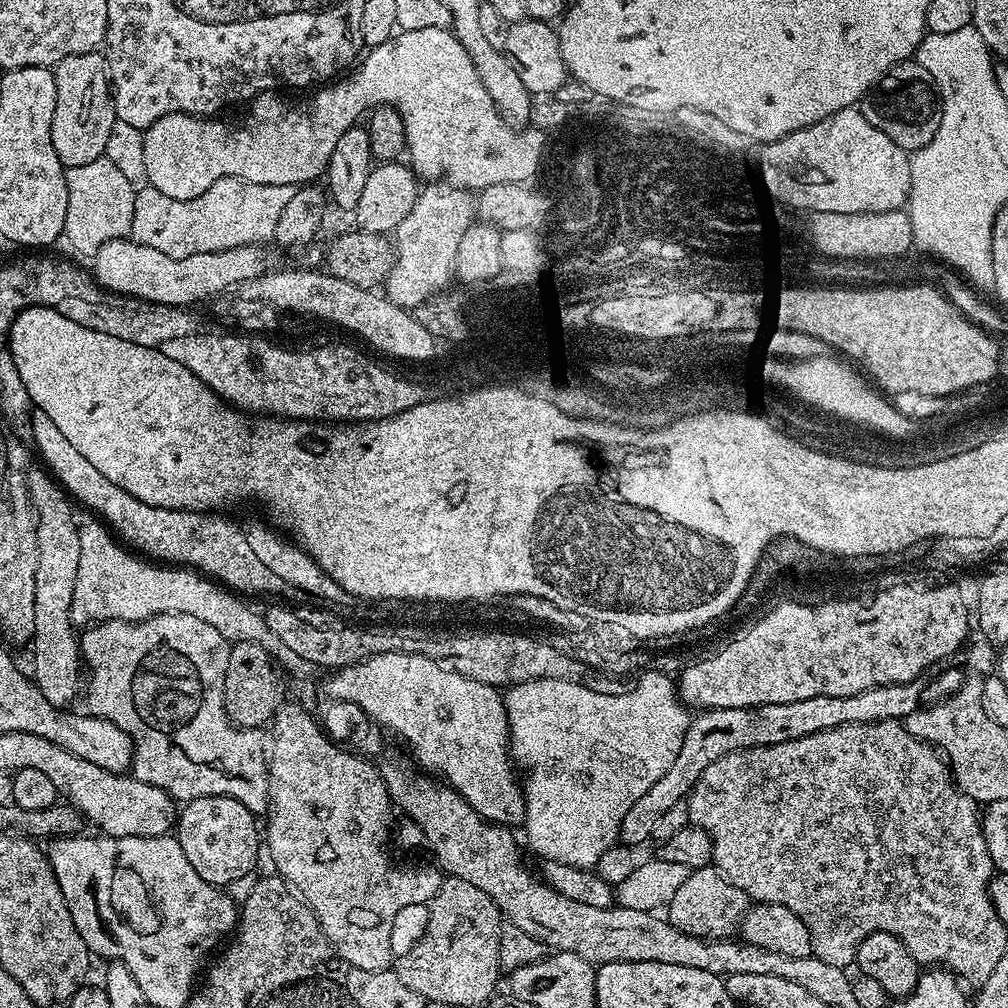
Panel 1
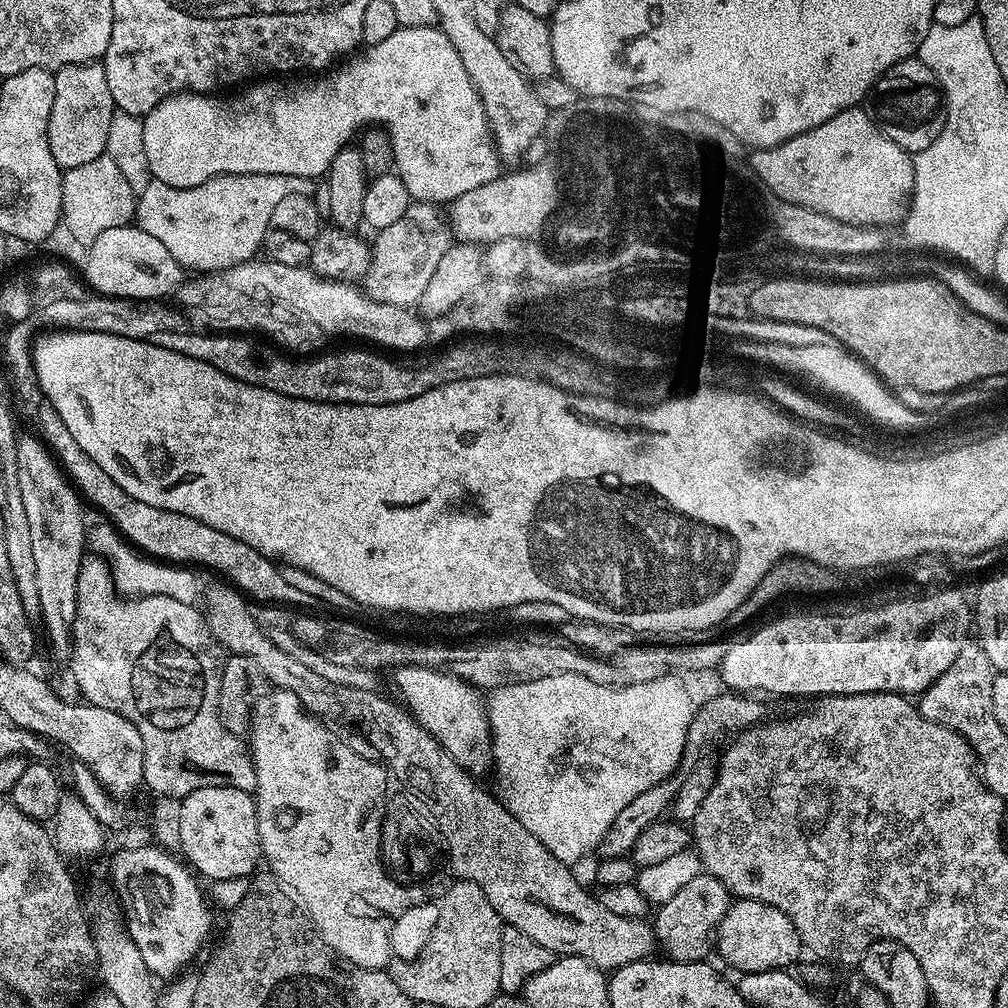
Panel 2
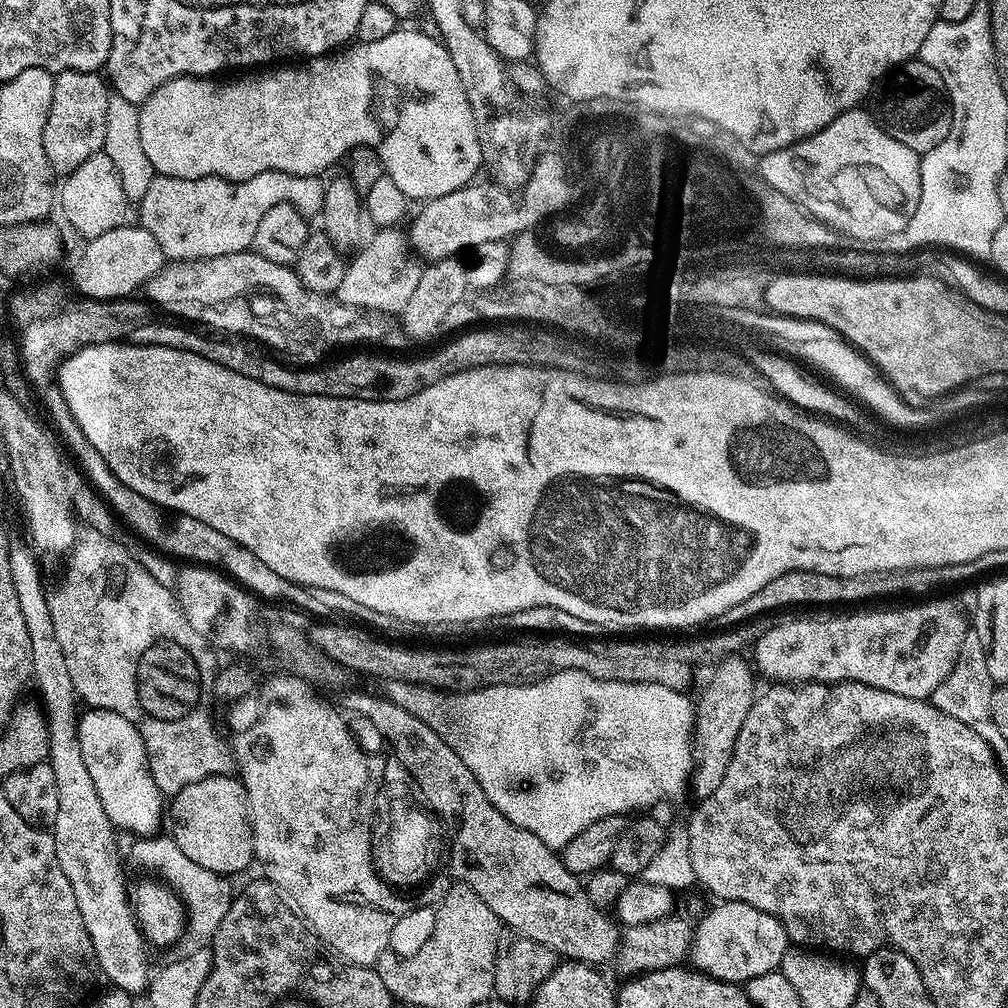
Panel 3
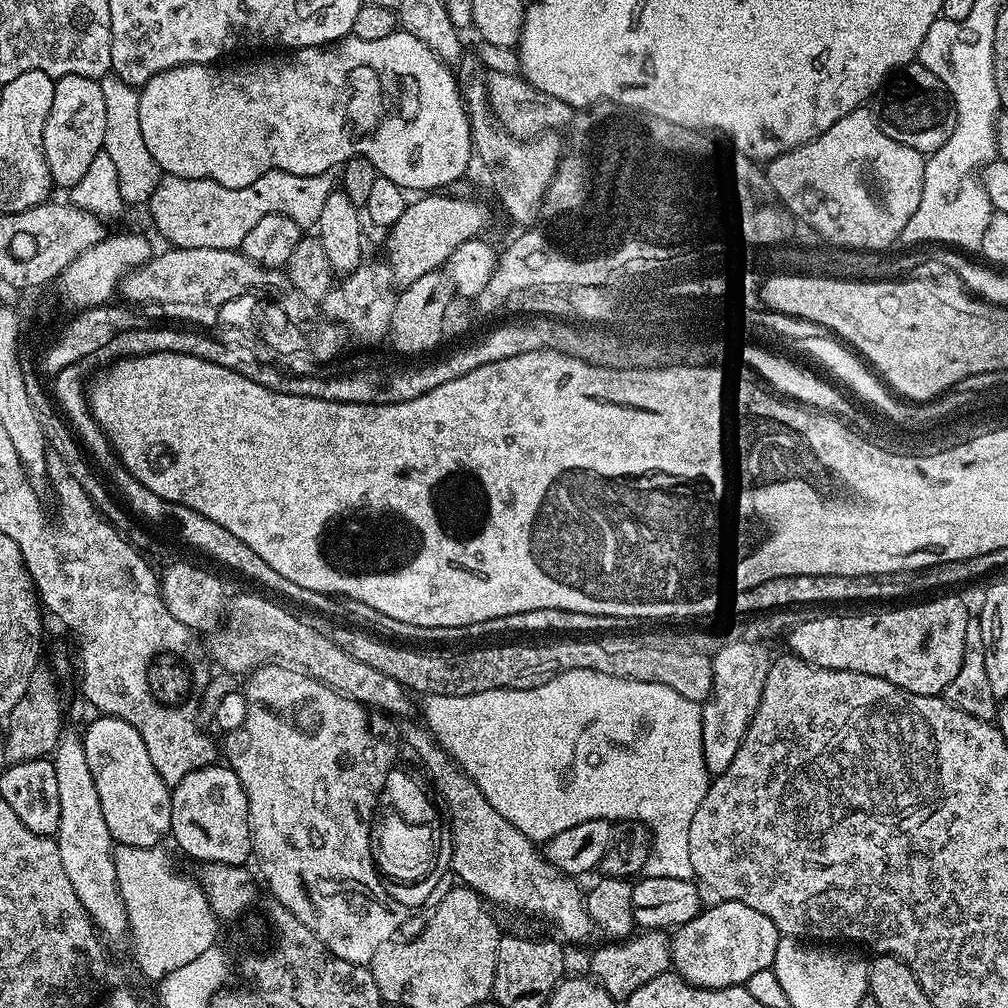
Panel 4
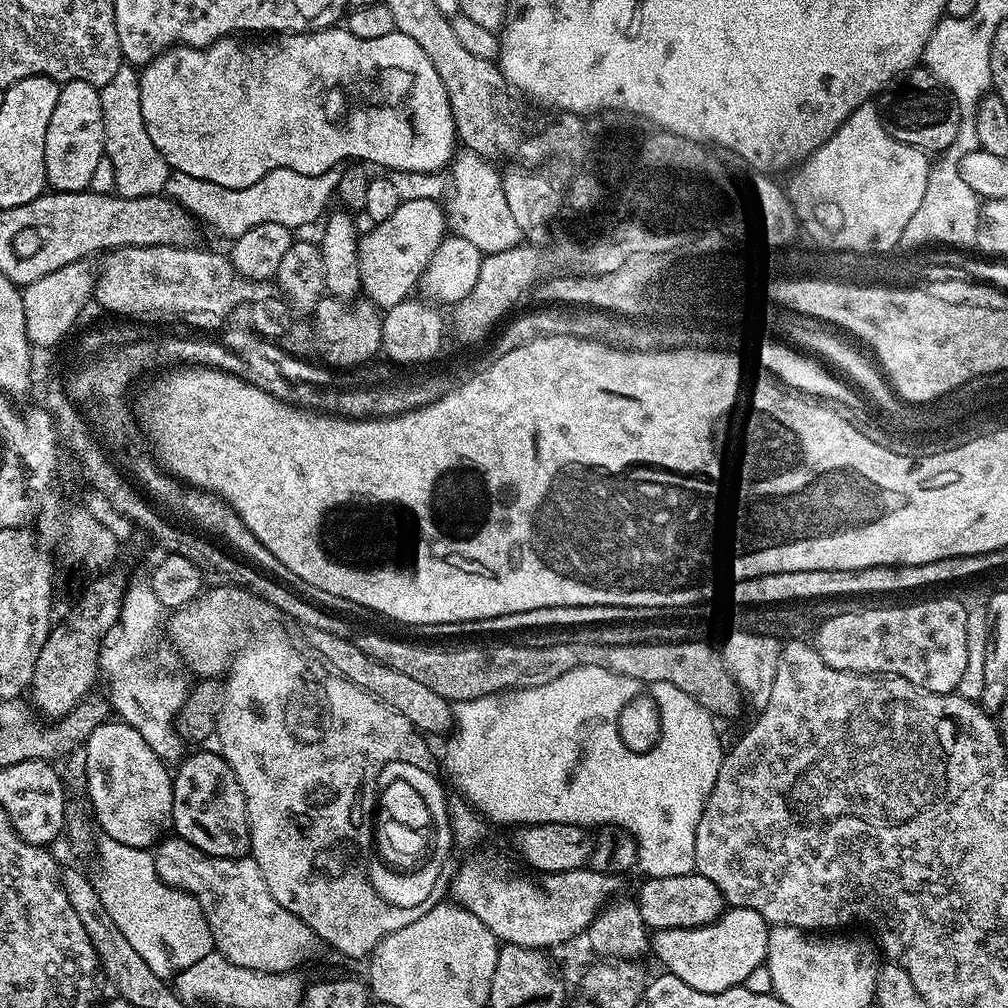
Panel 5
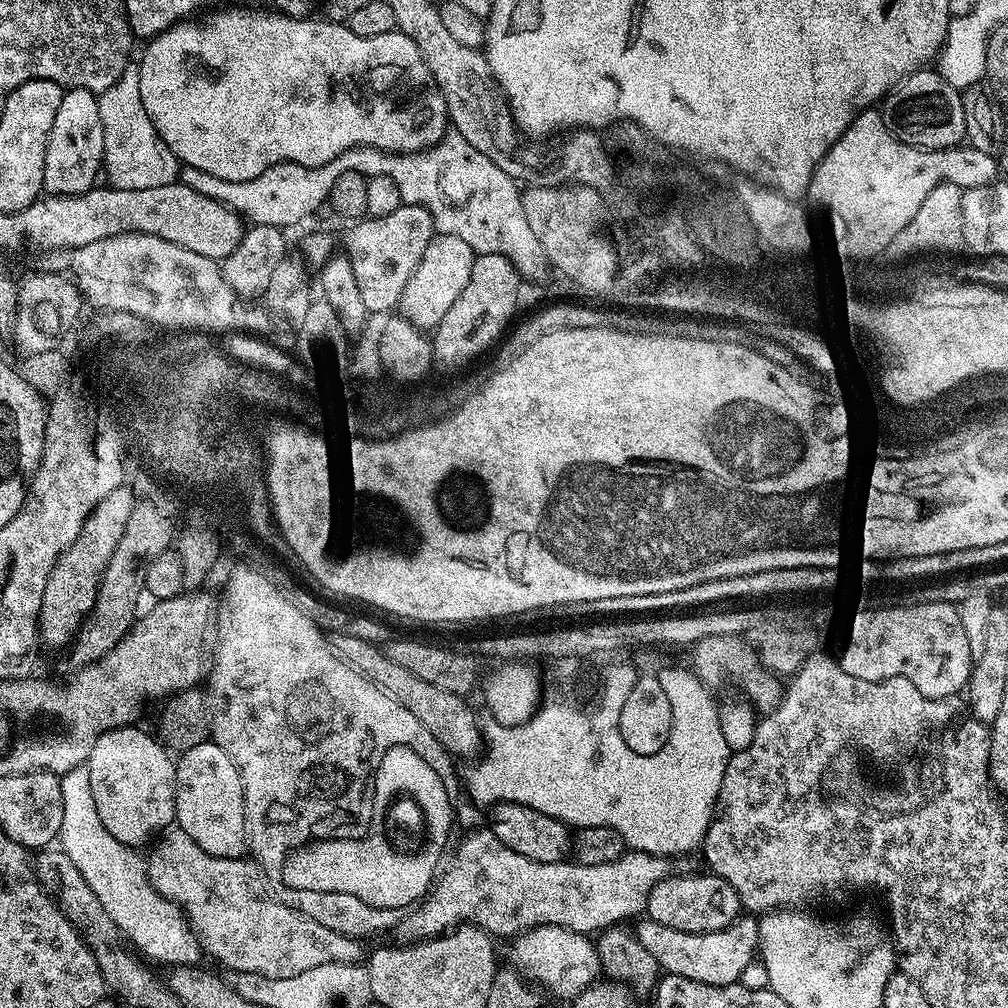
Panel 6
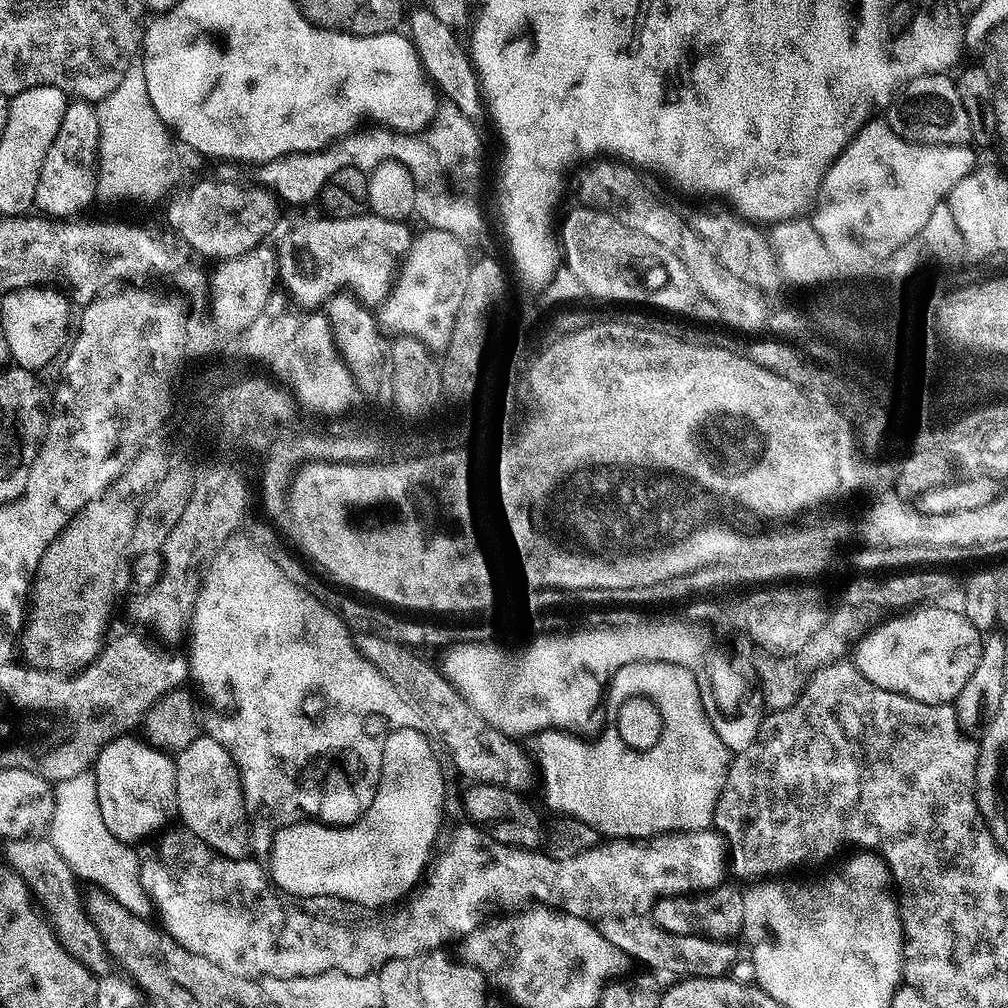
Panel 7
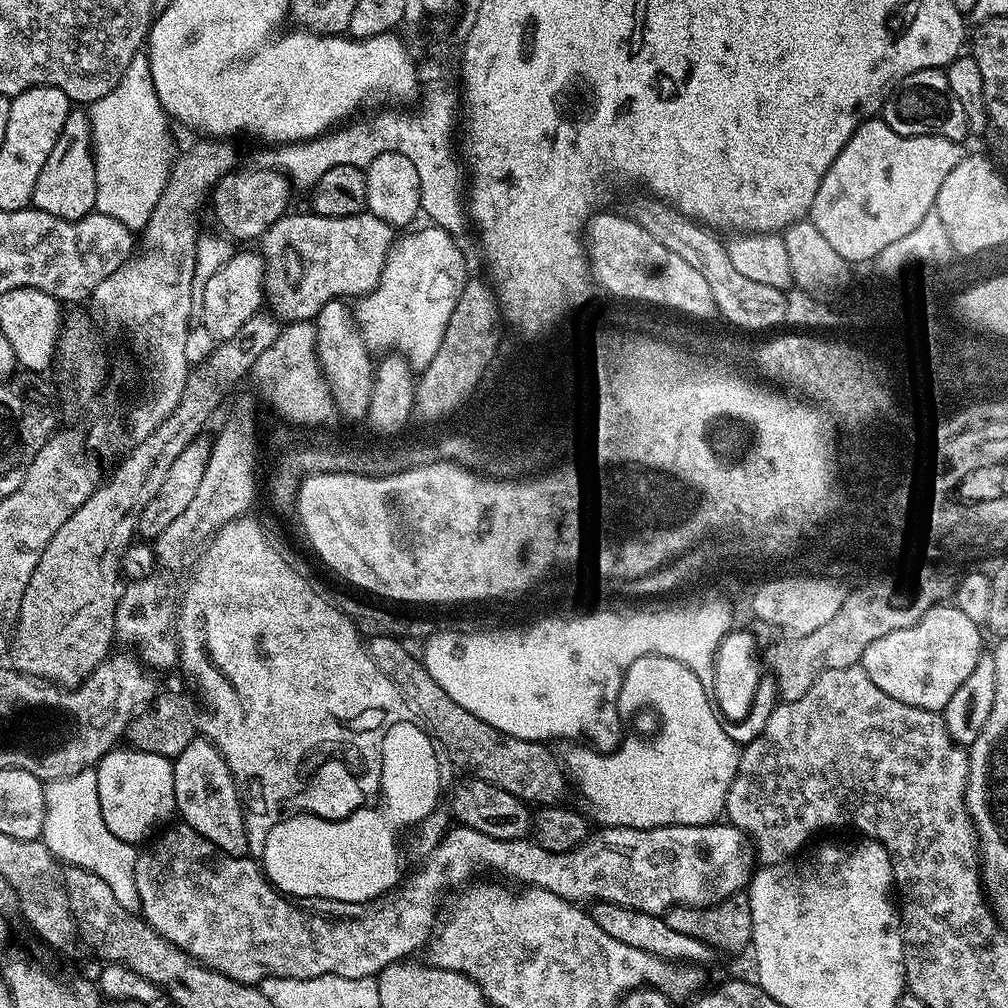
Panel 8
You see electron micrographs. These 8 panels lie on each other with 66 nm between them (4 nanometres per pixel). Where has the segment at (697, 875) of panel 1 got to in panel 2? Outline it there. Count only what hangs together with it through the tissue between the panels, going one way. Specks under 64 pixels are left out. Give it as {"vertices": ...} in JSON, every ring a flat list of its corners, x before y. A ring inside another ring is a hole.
{"vertices":[[701,874,690,878,674,898,670,898,664,904,655,909,654,935,657,941,668,940,668,952,676,962,700,962,710,952,710,941,716,935,716,927,722,922,722,918,732,907,734,897,732,893,722,886,716,878,707,874]]}

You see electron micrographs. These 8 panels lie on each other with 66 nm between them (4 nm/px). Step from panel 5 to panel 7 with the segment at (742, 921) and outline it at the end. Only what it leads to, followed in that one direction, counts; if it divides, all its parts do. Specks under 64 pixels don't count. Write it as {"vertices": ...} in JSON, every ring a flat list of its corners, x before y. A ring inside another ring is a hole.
{"vertices":[[637,914,634,916,601,916,598,927,602,938,614,947,625,952,627,957,634,956,646,964,653,964,656,968,665,968,668,972,680,972,685,977,694,976,724,976,731,973,736,965,738,953,732,940,709,940,699,934,683,936,670,934,670,930,662,930,652,921,651,915]]}

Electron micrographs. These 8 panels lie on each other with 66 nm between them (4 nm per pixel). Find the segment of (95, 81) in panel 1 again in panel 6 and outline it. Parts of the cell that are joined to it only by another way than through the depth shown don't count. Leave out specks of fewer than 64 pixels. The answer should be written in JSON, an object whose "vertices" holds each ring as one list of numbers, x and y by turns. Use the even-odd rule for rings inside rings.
{"vertices":[[69,88,62,98,62,106,58,106,58,114,54,114,54,126,50,126,50,138,46,142,44,192,49,196,80,196,97,183,96,175,101,175,103,163,104,135,97,93,81,88]]}

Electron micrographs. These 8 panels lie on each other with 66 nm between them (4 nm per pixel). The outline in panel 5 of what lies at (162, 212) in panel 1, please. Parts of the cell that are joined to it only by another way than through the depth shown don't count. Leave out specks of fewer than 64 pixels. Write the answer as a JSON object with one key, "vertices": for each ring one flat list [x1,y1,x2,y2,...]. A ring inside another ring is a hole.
{"vertices":[[340,166,317,176,279,168,266,174,249,188,227,188,214,182,206,182,202,178,190,178,190,174,169,171,163,195,175,204,180,204,201,225,209,224,218,235,235,238,262,222,278,222,287,228,299,230,314,223,316,219,319,221,325,215,324,207,327,206,328,199,333,199,338,178,342,178]]}

